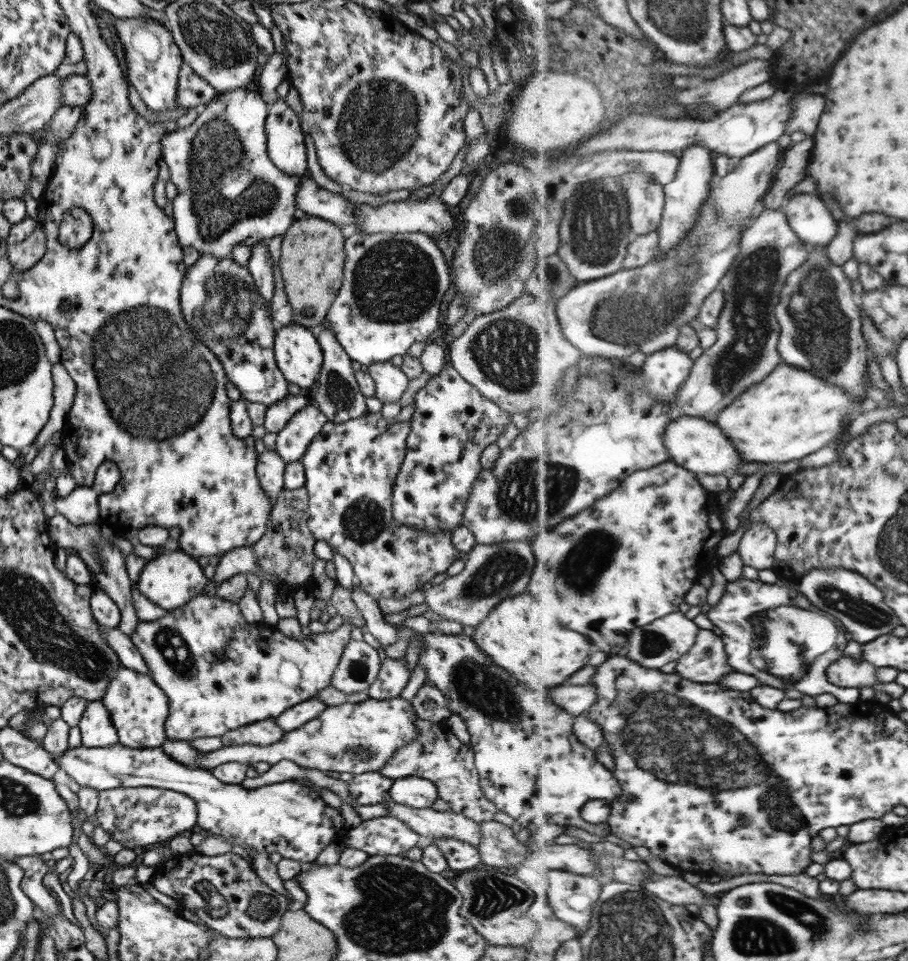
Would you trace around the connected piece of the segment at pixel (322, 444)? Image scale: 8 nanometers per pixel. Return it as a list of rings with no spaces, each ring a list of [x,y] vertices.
[[[379,411],[376,413],[366,412],[366,414],[363,414],[360,417],[346,420],[340,424],[326,421],[326,423],[323,424],[323,427],[321,427],[321,431],[319,431],[318,434],[315,434],[315,438],[311,440],[311,443],[309,443],[303,456],[300,458],[304,470],[304,487],[307,493],[307,528],[310,530],[310,533],[315,540],[324,540],[332,548],[333,552],[338,552],[349,561],[355,583],[358,583],[361,590],[363,590],[365,594],[369,594],[375,601],[379,600],[379,598],[401,599],[414,590],[418,590],[425,583],[431,585],[445,574],[447,568],[449,568],[449,565],[454,560],[459,560],[459,551],[454,549],[453,545],[451,545],[451,534],[447,531],[439,531],[437,533],[418,531],[417,529],[399,524],[393,518],[390,503],[391,491],[395,477],[400,470],[402,460],[404,459],[406,451],[405,438],[407,437],[407,433],[409,433],[409,423],[409,421],[399,422],[395,417],[386,419]]]

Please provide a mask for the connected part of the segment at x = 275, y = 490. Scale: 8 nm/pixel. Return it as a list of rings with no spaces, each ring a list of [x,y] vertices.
[[[264,449],[256,460],[257,480],[265,496],[269,498],[271,506],[275,502],[277,494],[284,488],[282,485],[284,465],[275,450]]]

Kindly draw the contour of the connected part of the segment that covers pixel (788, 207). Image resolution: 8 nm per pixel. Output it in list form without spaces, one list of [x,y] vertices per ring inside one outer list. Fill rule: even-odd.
[[[817,192],[793,195],[782,210],[793,230],[808,246],[826,247],[837,236],[838,221]]]

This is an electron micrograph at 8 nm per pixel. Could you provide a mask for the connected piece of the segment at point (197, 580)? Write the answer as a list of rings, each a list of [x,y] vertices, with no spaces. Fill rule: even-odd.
[[[177,550],[158,552],[155,558],[145,561],[134,586],[149,602],[156,604],[159,608],[173,611],[182,607],[189,599],[201,594],[208,583],[209,580],[203,575],[197,560]]]

